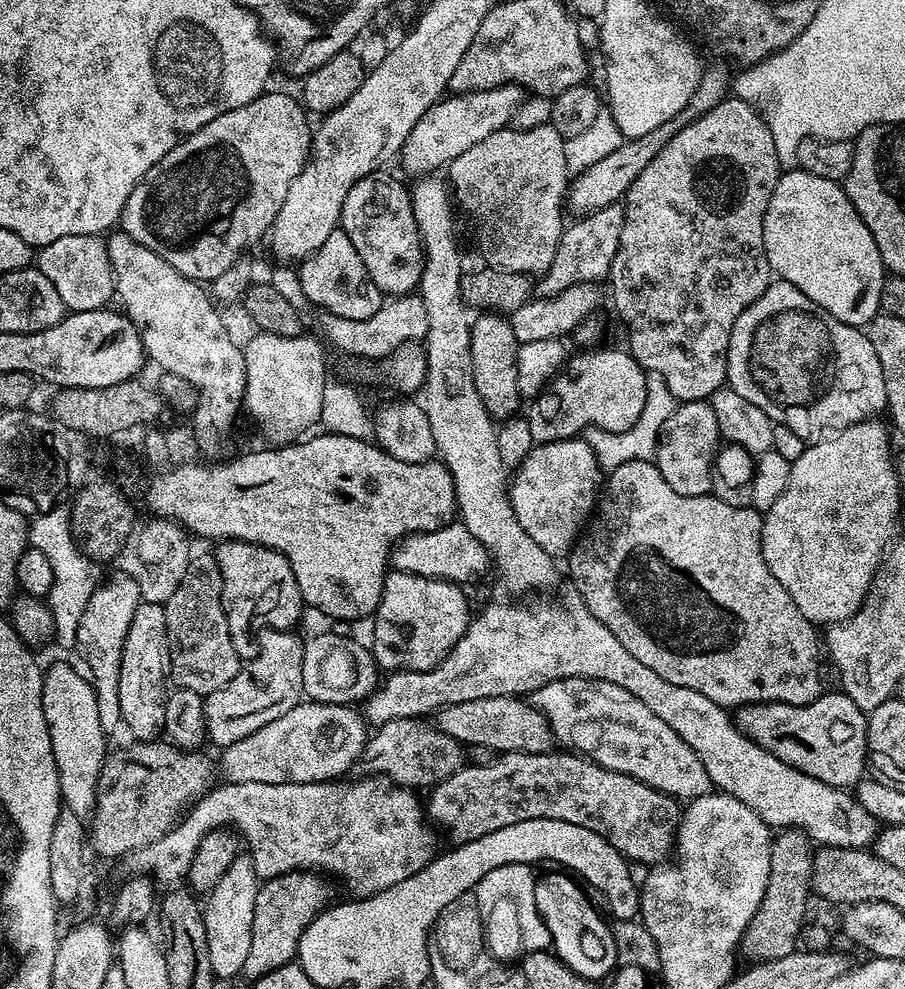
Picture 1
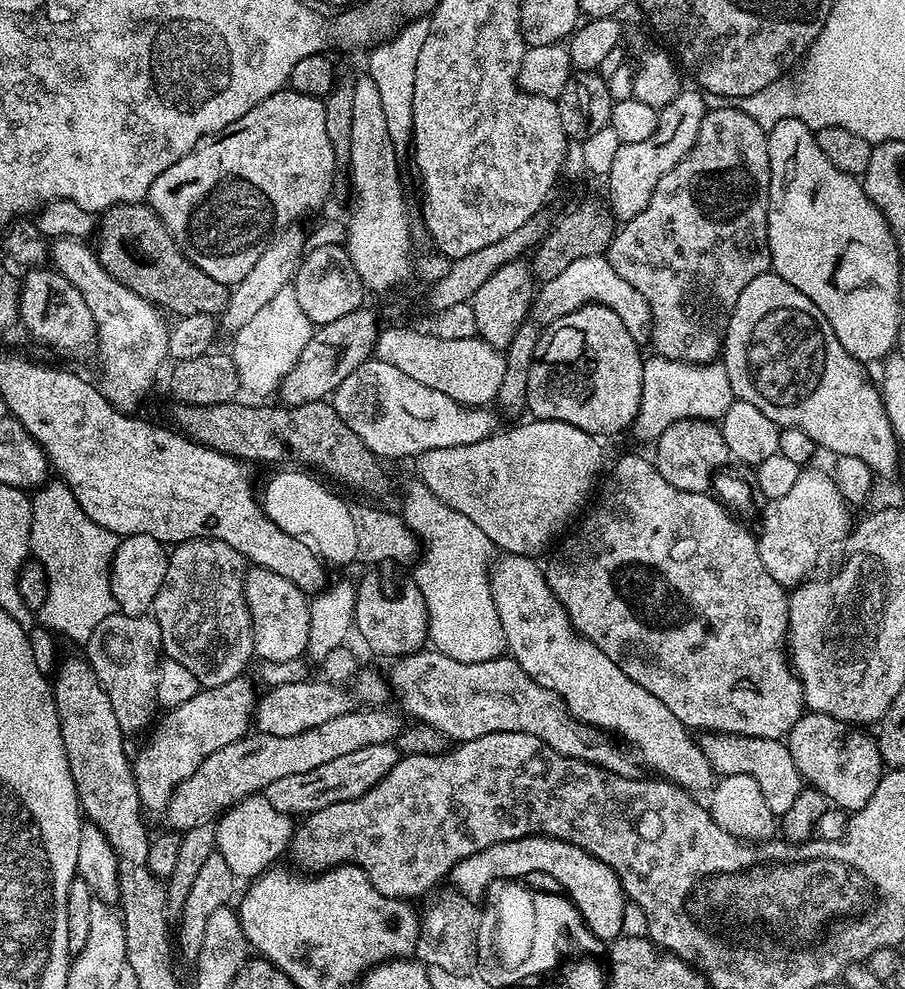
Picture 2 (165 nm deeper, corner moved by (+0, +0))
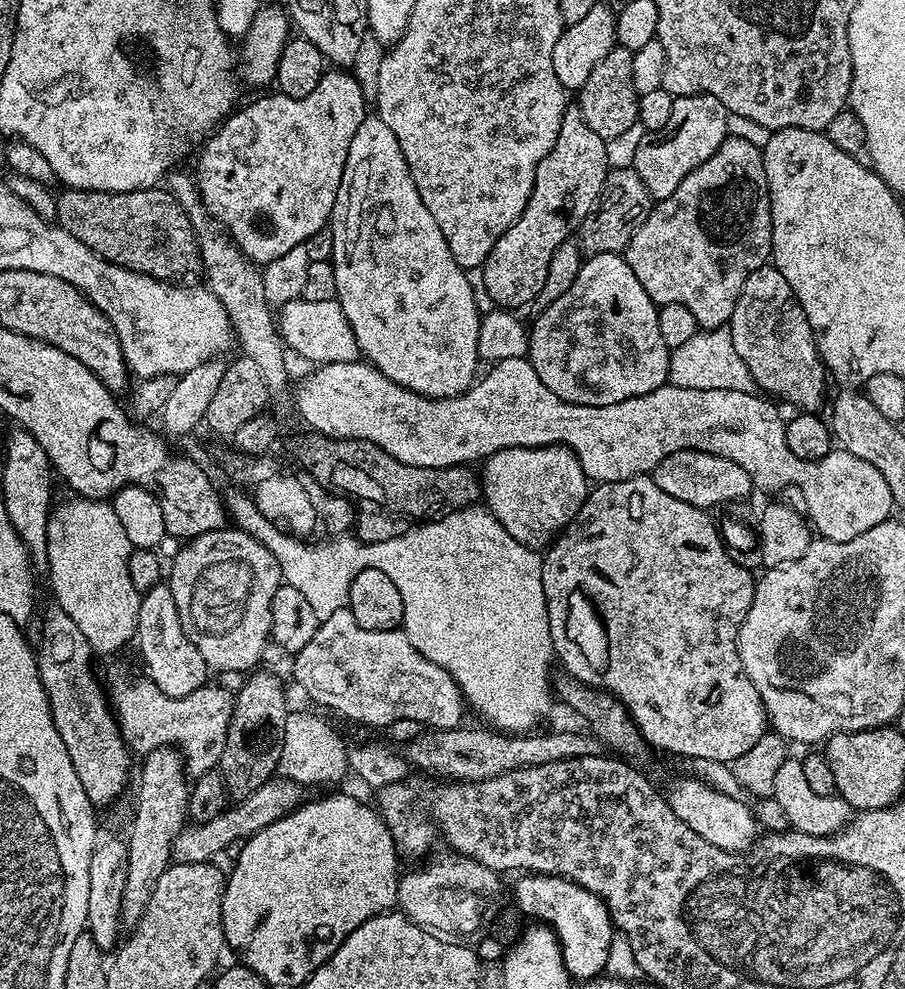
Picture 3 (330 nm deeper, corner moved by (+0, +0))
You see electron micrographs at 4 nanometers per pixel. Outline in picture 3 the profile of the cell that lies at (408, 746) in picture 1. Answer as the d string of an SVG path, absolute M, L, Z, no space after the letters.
M283 778L267 780L261 788L254 790L254 794L250 794L245 800L233 803L227 810L219 812L214 818L210 818L210 822L189 823L185 826L172 844L173 857L179 862L215 861L216 855L226 851L235 840L243 842L249 836L261 832L266 826L278 822L278 818L282 818L299 808L305 799L304 792L300 788L303 787L294 780Z

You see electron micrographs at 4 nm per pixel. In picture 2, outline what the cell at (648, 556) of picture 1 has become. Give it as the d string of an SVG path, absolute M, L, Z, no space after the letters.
M624 456L603 477L599 485L600 501L596 509L580 524L580 529L557 550L552 561L546 564L548 585L553 594L562 602L570 622L577 632L594 642L610 662L616 663L642 690L650 690L658 702L663 702L689 730L742 734L754 738L784 740L788 731L806 711L804 687L800 685L795 671L786 655L788 639L788 598L785 585L770 578L770 570L762 566L762 554L758 554L757 537L752 536L735 520L737 517L715 495L708 492L687 492L670 486L662 474L658 474L655 463L644 456Z

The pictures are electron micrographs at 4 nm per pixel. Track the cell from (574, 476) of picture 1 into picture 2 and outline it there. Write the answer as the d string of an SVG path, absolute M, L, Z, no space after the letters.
M538 419L529 421L516 428L497 431L490 439L469 446L438 447L437 450L424 451L414 464L419 481L451 509L470 518L490 538L493 547L507 555L536 558L585 504L592 486L595 487L601 475L602 450L597 442L599 439L593 433L570 423Z

